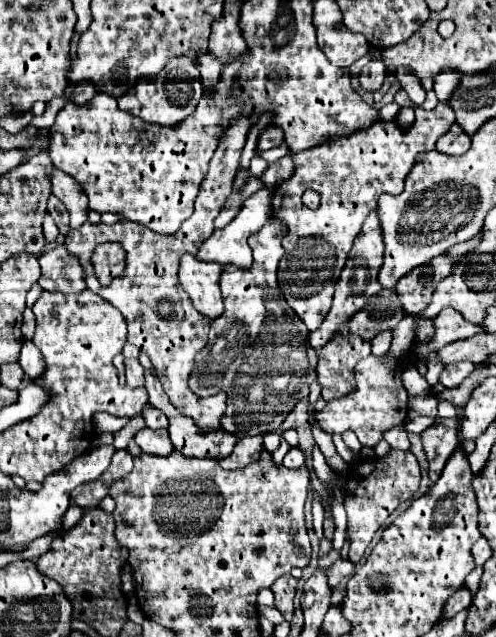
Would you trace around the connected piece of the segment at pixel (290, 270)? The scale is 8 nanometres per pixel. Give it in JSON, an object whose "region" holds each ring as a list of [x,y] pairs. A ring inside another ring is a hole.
{"region":[[[438,104],[434,110],[416,106],[416,122],[410,130],[402,130],[396,122],[376,122],[368,130],[358,130],[350,136],[364,136],[362,148],[356,140],[350,148],[350,138],[336,138],[336,142],[320,144],[312,150],[292,154],[296,170],[290,180],[282,182],[272,192],[272,210],[288,226],[286,242],[282,242],[286,254],[278,264],[278,284],[288,306],[300,316],[310,332],[318,330],[324,322],[330,306],[334,286],[346,264],[348,252],[356,234],[360,232],[366,216],[376,210],[380,194],[400,194],[404,190],[404,178],[414,166],[420,152],[434,150],[436,140],[448,132],[454,124],[454,112],[446,104]],[[304,190],[316,190],[322,198],[318,210],[308,210],[302,204]]]}

